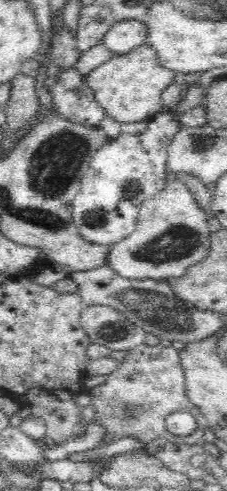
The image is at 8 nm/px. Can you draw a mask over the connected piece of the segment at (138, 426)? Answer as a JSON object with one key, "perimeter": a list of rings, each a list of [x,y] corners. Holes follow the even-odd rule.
{"perimeter":[[[145,343],[127,352],[128,355],[122,361],[120,367],[108,375],[107,381],[91,389],[91,393],[87,392],[91,396],[91,405],[95,409],[96,419],[94,421],[106,427],[106,433],[103,438],[105,440],[116,441],[130,436],[131,438],[139,439],[144,445],[147,445],[152,439],[163,437],[171,443],[186,443],[189,445],[201,445],[203,447],[203,443],[205,442],[203,434],[209,425],[207,425],[207,420],[203,417],[201,410],[186,395],[185,370],[183,370],[180,364],[181,352],[173,347],[163,347],[162,345],[149,347]],[[175,411],[186,411],[195,417],[198,423],[197,429],[191,435],[173,435],[173,433],[167,430],[165,419],[171,413],[175,413]]]}

